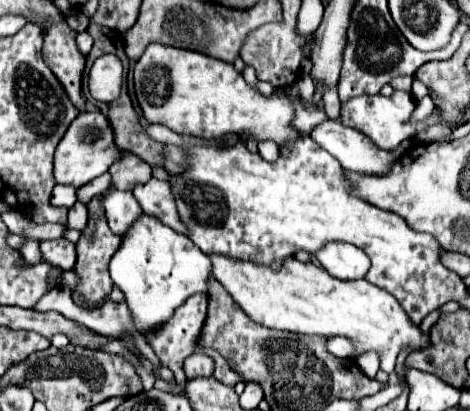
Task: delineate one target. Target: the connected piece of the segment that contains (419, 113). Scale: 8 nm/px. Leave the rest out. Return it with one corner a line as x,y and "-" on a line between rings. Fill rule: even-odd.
429,95
423,97
416,103
416,109
414,109
414,113
412,113
412,119
414,121
422,121
422,119
426,119
426,115
430,115
434,111
434,103
432,103
432,99

